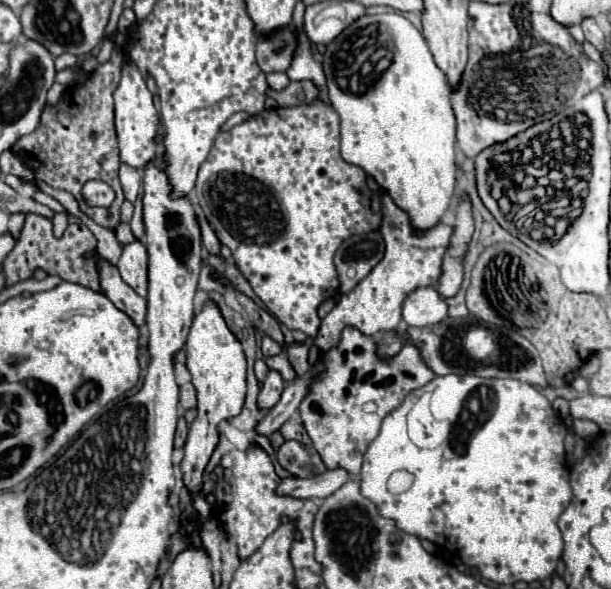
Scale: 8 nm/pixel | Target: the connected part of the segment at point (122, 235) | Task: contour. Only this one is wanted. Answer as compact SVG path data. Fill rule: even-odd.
M121 223L117 229L115 229L115 235L117 235L117 241L121 245L127 245L127 243L133 243L135 241L135 235L131 233L131 227L127 223Z

